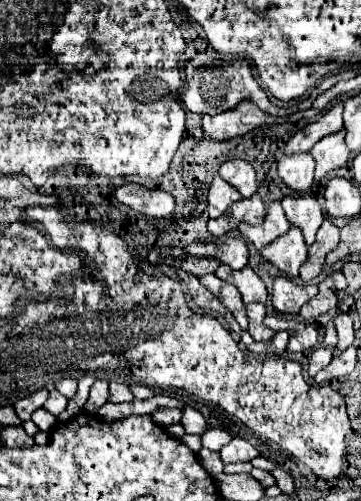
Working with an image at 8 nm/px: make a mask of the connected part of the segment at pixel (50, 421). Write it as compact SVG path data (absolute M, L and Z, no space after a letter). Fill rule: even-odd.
M43 407L37 409L37 411L31 415L31 421L33 421L41 431L51 431L51 429L57 425L57 417L51 415L49 411L45 411Z

